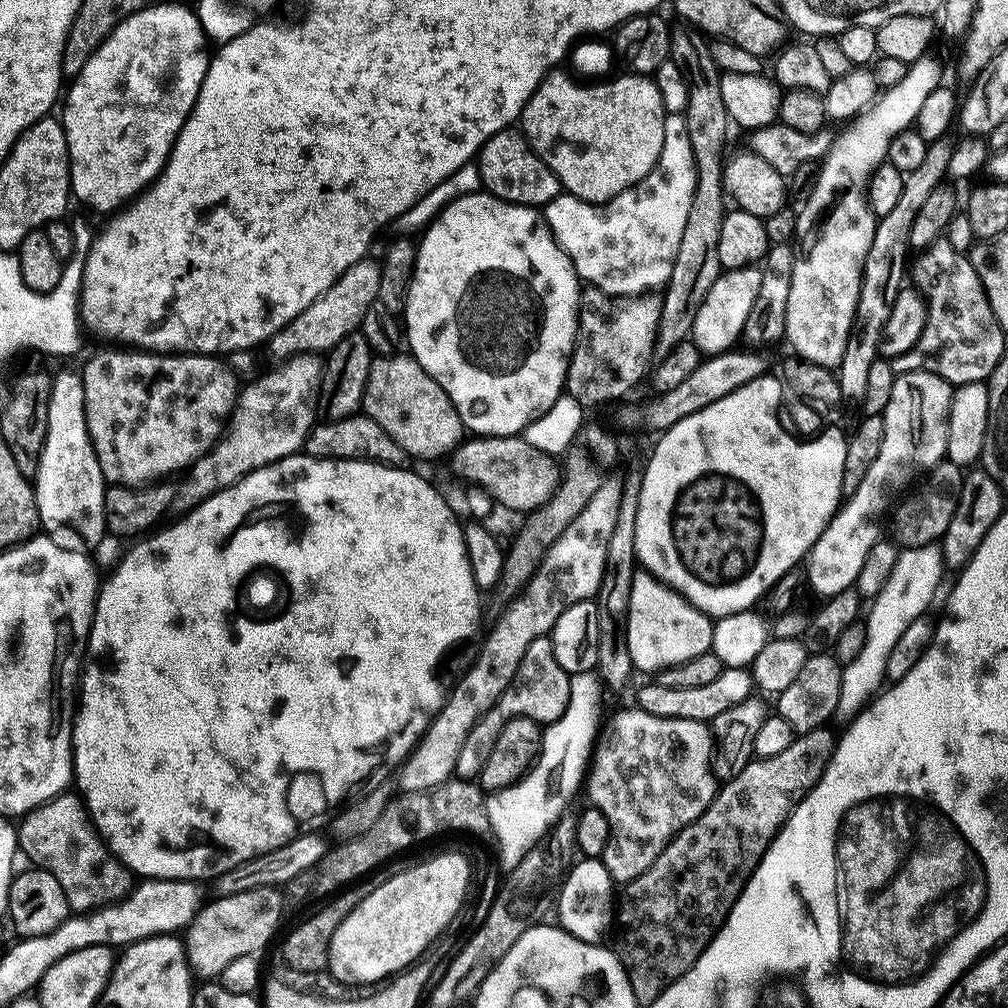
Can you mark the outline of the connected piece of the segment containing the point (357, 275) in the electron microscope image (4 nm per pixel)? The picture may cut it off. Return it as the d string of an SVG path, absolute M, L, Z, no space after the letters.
M372 258L360 260L350 270L346 270L302 314L298 314L282 330L272 335L267 341L266 348L269 348L276 358L287 358L302 352L313 354L324 354L331 350L342 338L359 329L362 318L370 306L378 300L378 282L380 281L380 264L372 261Z

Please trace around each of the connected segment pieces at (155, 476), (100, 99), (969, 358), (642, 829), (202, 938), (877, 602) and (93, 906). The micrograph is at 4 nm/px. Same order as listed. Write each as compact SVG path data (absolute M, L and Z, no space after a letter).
M116 350L120 352L100 352L97 356L92 356L88 361L85 362L84 368L82 367L82 379L84 381L84 413L86 414L86 426L88 427L88 433L92 439L92 445L94 446L94 454L98 458L98 466L102 470L105 481L112 486L123 486L125 488L142 488L145 486L152 486L157 482L163 481L165 478L172 478L177 474L183 473L185 470L191 468L193 462L198 458L202 458L209 452L210 449L216 446L216 441L220 439L222 433L226 428L226 421L231 417L233 409L236 407L236 401L238 399L238 377L235 372L232 371L231 367L227 363L224 364L223 359L217 358L215 355L201 356L199 354L157 354L149 352L147 350Z
M152 2L116 25L97 46L80 73L71 81L68 105L62 115L68 143L70 190L75 199L77 196L86 207L96 212L112 214L159 176L182 126L188 121L198 98L198 90L202 90L202 78L206 78L210 59L210 52L204 49L204 43L203 26L191 7Z
M939 238L919 253L916 261L910 264L910 280L923 297L927 308L922 334L915 348L901 356L891 357L892 369L902 372L934 372L953 386L962 384L978 384L987 381L998 366L1002 354L1006 351L1004 336L1006 329L994 318L994 310L990 310L990 302L986 298L986 290L974 270L974 266L963 252L956 252L947 238Z
M635 706L614 713L609 720L607 717L586 773L586 792L588 788L591 807L602 810L606 822L610 822L610 838L602 859L617 885L638 878L666 850L668 843L710 806L718 791L716 774L712 771L713 755L714 737L705 721L658 718Z
M280 888L242 890L242 894L216 896L207 904L197 911L183 937L188 967L197 977L204 976L200 978L218 978L242 954L263 953L280 924L280 911L286 908Z
M935 543L917 548L908 546L901 551L894 574L890 574L886 586L882 586L882 590L871 601L872 609L868 612L868 625L864 628L864 645L860 653L849 664L843 665L842 694L838 694L835 723L847 725L881 691L886 680L884 671L894 646L898 646L898 638L902 638L906 626L910 626L914 618L929 611L928 607L940 588L940 575L945 575L945 572L944 553Z
M61 794L53 800L39 804L36 809L23 817L18 824L18 848L29 856L31 863L38 868L46 869L54 878L58 878L58 886L62 886L62 894L66 894L69 909L76 914L87 914L124 899L134 887L133 873L121 860L110 858L107 844L100 839L100 833L92 825L88 810L79 795Z

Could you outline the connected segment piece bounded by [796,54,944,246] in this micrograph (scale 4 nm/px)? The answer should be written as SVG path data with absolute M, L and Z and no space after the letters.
M926 54L913 64L903 69L904 77L897 84L881 91L876 99L847 125L848 128L841 136L837 135L832 141L832 147L819 165L820 173L816 176L816 185L808 196L808 201L800 208L800 217L796 220L796 236L804 243L811 245L818 235L818 225L822 217L840 199L844 192L864 188L872 171L878 165L885 163L890 150L890 142L894 134L913 127L916 123L918 110L922 110L922 102L936 88L941 87L944 68L932 57Z

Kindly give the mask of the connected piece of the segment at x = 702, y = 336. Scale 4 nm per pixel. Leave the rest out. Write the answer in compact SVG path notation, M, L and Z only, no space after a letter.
M759 267L730 268L721 271L720 277L710 286L702 306L698 306L698 314L692 323L691 341L705 357L717 356L733 347L735 340L744 335L746 318L750 314L750 306L754 306L754 298L758 298L758 286L762 286L763 271Z

